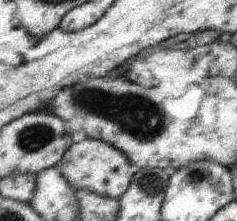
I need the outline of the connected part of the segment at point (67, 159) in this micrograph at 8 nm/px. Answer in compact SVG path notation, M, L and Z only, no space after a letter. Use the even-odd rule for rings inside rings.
M92 139L73 142L55 167L62 172L62 176L65 176L73 189L86 188L86 190L96 192L106 198L120 198L122 193L128 190L134 174L139 169L138 166L130 164L126 154L120 152L118 148L114 148L106 141Z

